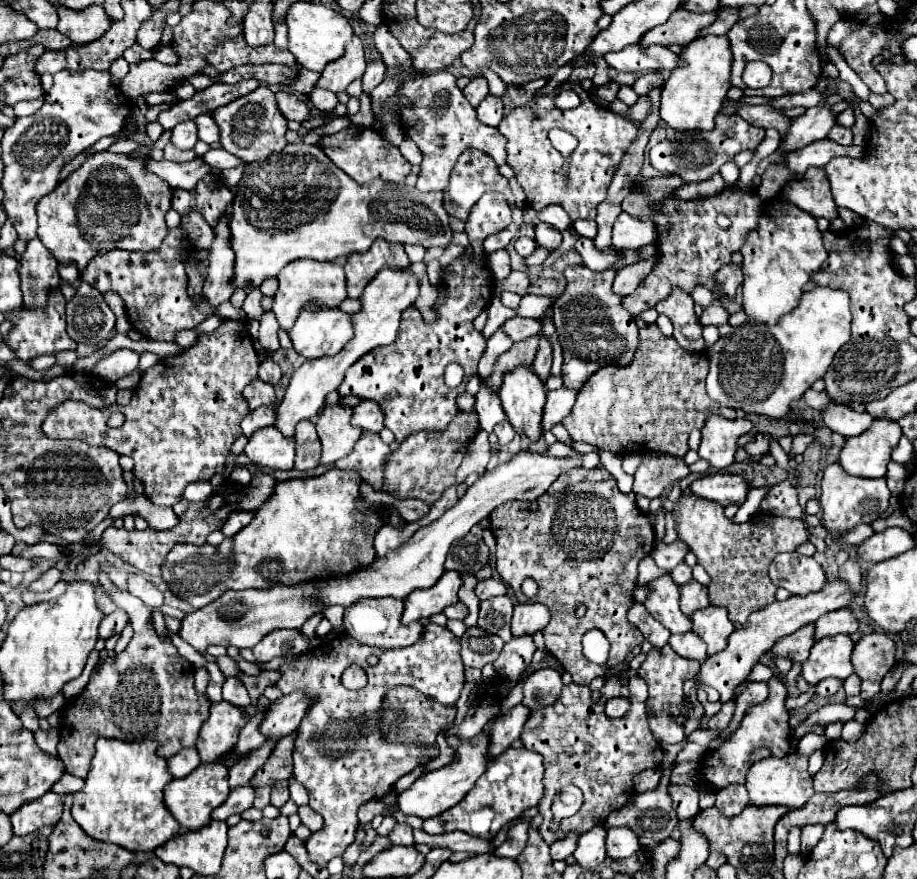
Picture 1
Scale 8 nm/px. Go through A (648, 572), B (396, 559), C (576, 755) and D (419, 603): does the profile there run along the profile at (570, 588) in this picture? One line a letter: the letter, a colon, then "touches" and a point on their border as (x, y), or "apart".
A: touches (637, 568)
B: touches (538, 496)
C: touches (580, 683)
D: apart

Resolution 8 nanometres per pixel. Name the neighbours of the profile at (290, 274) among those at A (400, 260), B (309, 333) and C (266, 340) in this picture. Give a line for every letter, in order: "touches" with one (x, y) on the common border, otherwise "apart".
A: touches (345, 281)
B: touches (298, 316)
C: touches (276, 318)

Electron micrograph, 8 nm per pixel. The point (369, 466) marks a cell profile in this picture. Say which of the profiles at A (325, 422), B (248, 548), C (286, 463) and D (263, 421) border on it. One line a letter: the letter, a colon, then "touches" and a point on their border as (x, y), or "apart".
A: touches (351, 449)
B: touches (350, 469)
C: apart
D: apart

